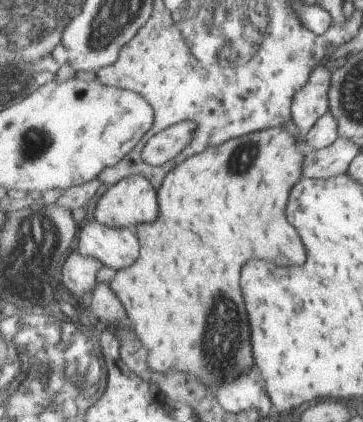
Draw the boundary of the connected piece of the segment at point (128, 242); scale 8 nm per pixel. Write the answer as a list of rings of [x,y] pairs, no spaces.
[[[96,219],[87,222],[81,228],[77,241],[77,251],[86,257],[99,259],[103,265],[111,267],[116,271],[134,265],[136,259],[140,257],[140,241],[138,241],[134,229],[113,228],[112,226],[100,223]]]

